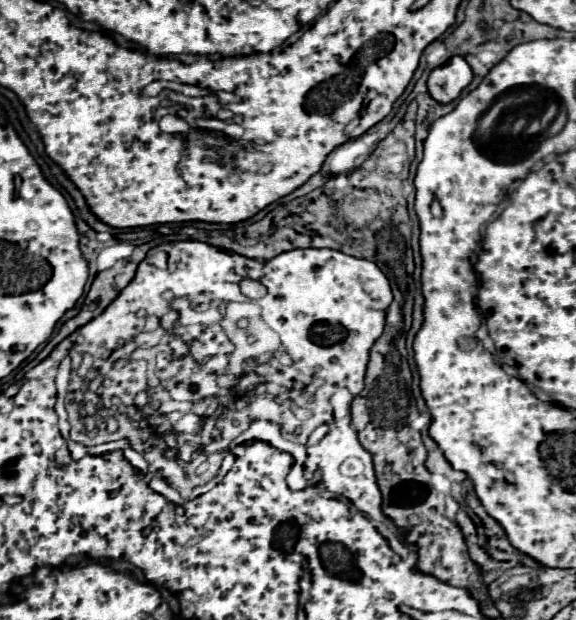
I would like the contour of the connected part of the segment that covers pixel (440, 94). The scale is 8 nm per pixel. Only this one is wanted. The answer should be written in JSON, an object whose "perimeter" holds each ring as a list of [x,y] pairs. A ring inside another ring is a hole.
{"perimeter":[[[454,56],[448,60],[448,64],[432,70],[428,78],[428,92],[436,102],[448,104],[456,100],[470,82],[472,82],[470,66],[462,56]]]}

